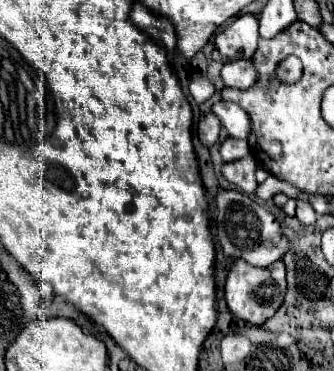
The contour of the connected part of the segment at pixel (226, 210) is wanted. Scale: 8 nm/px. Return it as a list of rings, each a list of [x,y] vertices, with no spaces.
[[[219,189],[215,195],[215,237],[227,257],[243,259],[253,267],[267,267],[281,259],[289,249],[289,241],[279,221],[249,195],[233,189]]]

